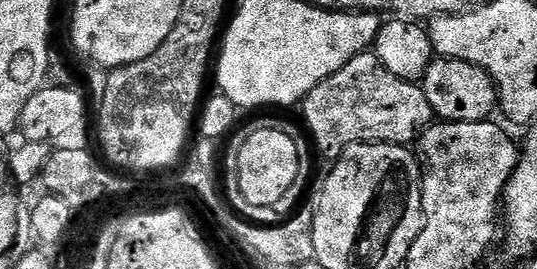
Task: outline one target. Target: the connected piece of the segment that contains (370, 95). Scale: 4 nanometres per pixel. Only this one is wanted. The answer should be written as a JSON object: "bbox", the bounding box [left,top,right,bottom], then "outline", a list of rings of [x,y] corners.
{"bbox":[302,53,434,161],"outline":[[[375,53],[354,57],[354,61],[342,65],[338,73],[326,77],[326,81],[305,97],[302,110],[317,149],[328,161],[339,159],[340,154],[355,143],[415,144],[434,122],[423,86],[394,77]]]}

